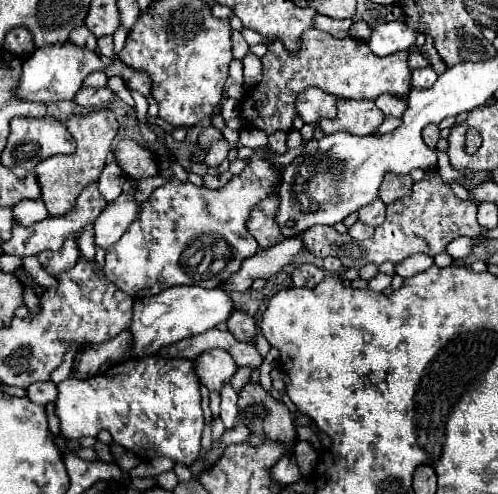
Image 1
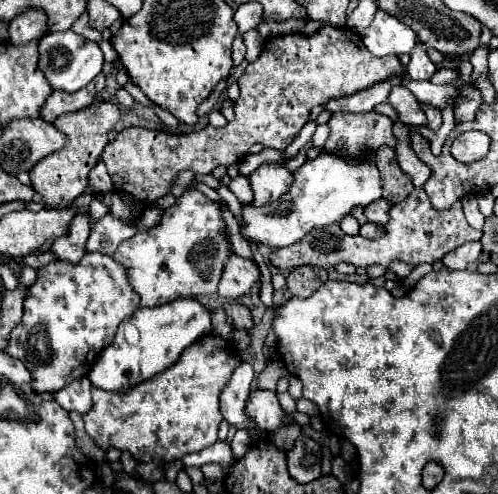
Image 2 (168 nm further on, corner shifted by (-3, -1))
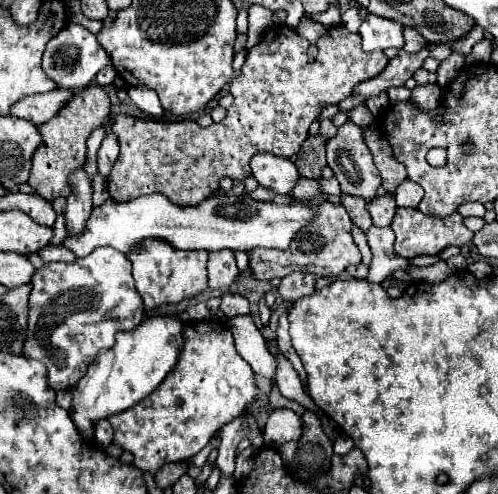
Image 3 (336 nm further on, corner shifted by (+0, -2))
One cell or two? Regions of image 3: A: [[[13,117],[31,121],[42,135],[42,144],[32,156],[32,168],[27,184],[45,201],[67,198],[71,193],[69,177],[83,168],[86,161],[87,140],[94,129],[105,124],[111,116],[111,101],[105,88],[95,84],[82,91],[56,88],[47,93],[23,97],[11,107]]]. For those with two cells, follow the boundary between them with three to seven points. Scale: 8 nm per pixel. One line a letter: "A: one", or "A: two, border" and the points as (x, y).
A: two, border (75, 92), (56, 114), (37, 126)

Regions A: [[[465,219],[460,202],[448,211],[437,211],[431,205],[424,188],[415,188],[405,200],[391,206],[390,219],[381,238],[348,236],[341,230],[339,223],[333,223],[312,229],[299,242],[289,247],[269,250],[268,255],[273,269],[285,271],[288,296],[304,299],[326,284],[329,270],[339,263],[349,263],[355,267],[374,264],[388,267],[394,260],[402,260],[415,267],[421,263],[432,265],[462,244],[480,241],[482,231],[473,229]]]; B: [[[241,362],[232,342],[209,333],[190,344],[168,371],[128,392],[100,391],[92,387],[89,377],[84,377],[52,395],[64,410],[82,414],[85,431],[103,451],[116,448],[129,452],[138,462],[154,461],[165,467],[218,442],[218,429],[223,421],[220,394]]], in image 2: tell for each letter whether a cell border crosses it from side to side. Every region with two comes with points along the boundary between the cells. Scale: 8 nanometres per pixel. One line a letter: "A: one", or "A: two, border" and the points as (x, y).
A: two, border (328, 270), (316, 265), (306, 264), (298, 265), (285, 272)
B: two, border (91, 386), (92, 408), (82, 415)

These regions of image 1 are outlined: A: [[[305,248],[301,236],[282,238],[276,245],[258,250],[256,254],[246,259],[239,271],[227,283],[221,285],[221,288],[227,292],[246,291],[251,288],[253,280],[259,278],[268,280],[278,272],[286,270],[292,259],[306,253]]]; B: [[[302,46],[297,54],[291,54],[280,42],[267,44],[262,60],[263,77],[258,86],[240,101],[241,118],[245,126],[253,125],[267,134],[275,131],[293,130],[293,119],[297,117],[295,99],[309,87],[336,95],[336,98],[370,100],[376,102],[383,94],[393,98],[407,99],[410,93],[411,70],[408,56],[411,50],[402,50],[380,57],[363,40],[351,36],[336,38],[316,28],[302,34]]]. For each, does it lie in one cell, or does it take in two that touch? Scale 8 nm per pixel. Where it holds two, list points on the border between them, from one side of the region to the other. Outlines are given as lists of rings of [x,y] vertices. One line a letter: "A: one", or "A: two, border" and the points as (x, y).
A: one
B: one

